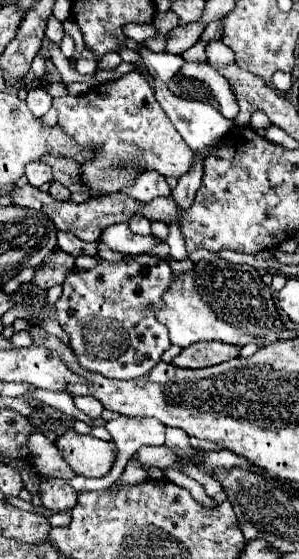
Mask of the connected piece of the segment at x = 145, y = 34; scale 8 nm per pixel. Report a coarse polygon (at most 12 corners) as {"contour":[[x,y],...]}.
{"contour":[[127,24],[125,34],[145,44],[157,36],[153,24]]}

